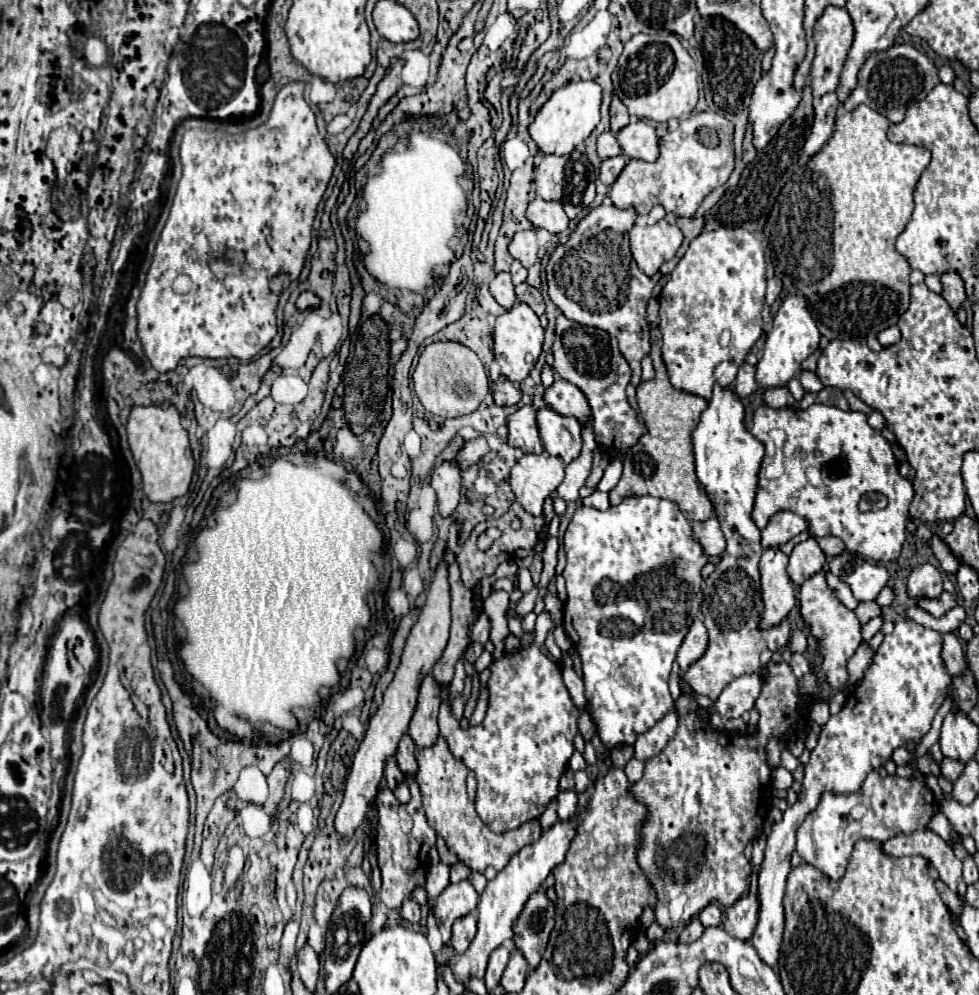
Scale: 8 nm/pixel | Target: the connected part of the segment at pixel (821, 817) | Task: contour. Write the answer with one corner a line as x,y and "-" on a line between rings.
872,771
862,789
850,795
830,795
824,793
820,805
808,813
804,823
796,831
796,853
804,863
816,867
826,877
838,881
842,879
852,847
858,839
874,839
884,843
900,833
912,833
916,829
926,829
930,819
938,813
938,801
926,783
918,779
902,777
880,777

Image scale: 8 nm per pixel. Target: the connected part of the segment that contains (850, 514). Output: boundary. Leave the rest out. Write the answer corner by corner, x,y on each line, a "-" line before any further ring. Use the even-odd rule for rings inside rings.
818,403
808,409
772,409
768,405
760,405
752,423
750,433
766,447
752,511
752,521
758,529
766,527
778,511
794,511
808,519
810,533
814,533
814,537
840,537
848,551
874,561
898,559
906,537
908,507
914,491
912,483
900,477
890,443
880,435
880,431
874,431
868,425
864,413
842,411
838,407
-
770,429
782,429
786,433
784,473
778,479
766,479
764,475
776,453
776,447
768,437
-
870,491
884,493
888,497
888,507
884,511
858,511
860,497

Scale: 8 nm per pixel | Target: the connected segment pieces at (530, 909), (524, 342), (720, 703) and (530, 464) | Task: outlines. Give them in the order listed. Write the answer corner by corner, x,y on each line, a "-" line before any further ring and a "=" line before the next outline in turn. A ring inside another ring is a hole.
536,893
524,905
524,911
514,923
514,947
522,951
530,969
538,967
542,951
546,951
550,931
554,927
554,903
544,893
=
514,305
510,311
506,311
504,315
498,317
496,327
494,327
494,357
502,367
502,375
508,377
514,383
522,383
528,373
534,369
540,353
542,353
542,345
544,345
544,329
538,321
538,315
526,305
=
758,673
742,675
724,687
720,697
716,699
716,711
724,719
742,717
754,707
756,699
760,697
760,691
762,691
762,681
=
548,453
524,455
510,473
510,487
516,501
532,515
542,513
544,499
556,491
564,479
564,463

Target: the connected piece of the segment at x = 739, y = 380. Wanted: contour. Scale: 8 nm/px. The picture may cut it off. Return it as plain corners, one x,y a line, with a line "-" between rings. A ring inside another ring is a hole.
744,363
744,365
740,367
738,377
736,377
736,387
734,387
736,395
748,397
748,395
756,393
758,385
756,385
756,381
754,381
754,371
756,371
756,369
754,369
752,365
748,365
748,363

